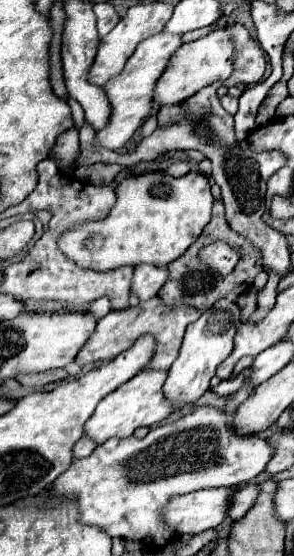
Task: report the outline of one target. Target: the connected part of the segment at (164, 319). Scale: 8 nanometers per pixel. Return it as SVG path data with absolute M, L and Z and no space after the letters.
M151 298L147 302L141 302L137 308L127 308L127 310L113 310L105 318L101 318L95 326L95 334L91 334L91 340L83 344L83 350L79 350L75 362L109 362L117 358L123 350L131 348L133 342L145 334L151 334L155 338L155 356L143 370L169 370L171 364L175 362L181 340L185 334L185 328L195 322L201 316L201 310L183 306L183 308L169 308L165 306L159 298Z

